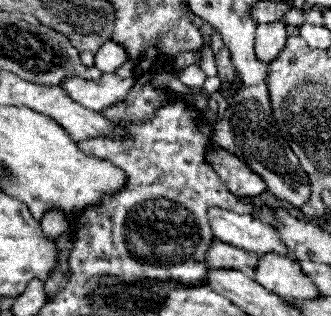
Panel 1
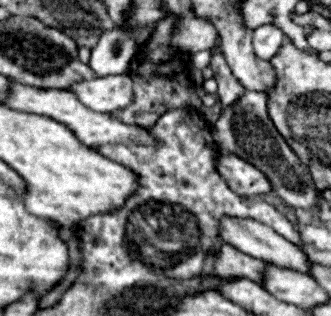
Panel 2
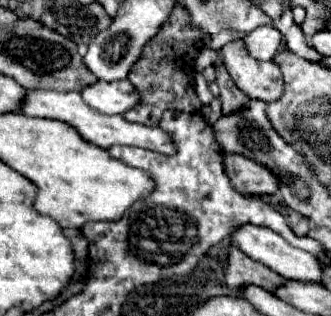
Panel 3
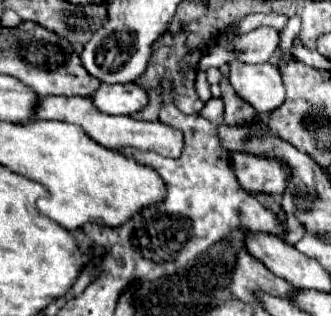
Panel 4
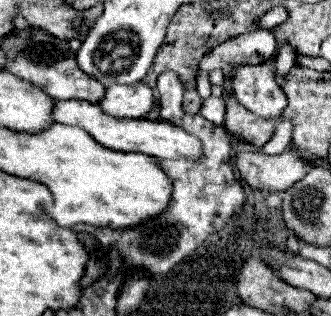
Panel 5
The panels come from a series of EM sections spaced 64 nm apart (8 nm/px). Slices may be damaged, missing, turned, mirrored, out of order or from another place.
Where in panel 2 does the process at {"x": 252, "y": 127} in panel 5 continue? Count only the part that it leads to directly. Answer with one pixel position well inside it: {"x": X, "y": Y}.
{"x": 229, "y": 90}

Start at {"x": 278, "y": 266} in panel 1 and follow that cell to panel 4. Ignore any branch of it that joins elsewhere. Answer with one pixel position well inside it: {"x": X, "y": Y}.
{"x": 327, "y": 307}

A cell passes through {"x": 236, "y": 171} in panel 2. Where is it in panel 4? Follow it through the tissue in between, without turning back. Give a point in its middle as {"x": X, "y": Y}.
{"x": 257, "y": 174}

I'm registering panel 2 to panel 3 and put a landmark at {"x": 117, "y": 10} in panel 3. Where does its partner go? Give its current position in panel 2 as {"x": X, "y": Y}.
{"x": 117, "y": 10}

